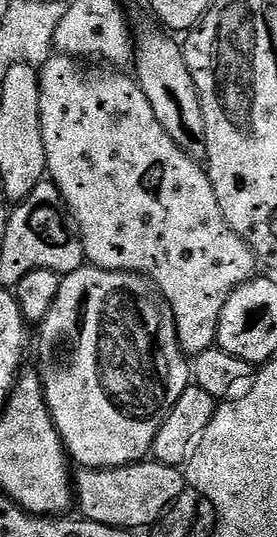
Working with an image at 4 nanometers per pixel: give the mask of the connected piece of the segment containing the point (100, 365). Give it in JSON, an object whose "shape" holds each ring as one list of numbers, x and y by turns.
{"shape":[[84,266,60,279,57,298,53,298,53,306,49,306,42,320,38,321,37,328,39,328,37,372,43,381,43,399,47,402,47,409,51,412,59,437,63,439,63,447,67,449,68,457,74,463,76,460,80,469,125,467,127,464,142,461,154,449,157,430,166,420,167,413,193,380,188,353,184,352,179,344,179,335,175,332,175,320,161,303,160,297,153,291,152,285,138,272,114,272,104,268]]}

